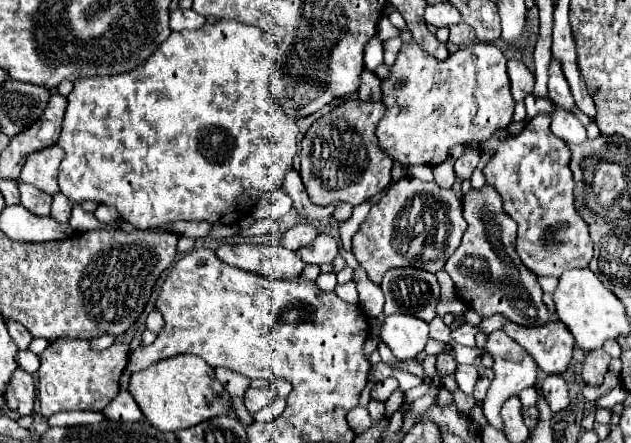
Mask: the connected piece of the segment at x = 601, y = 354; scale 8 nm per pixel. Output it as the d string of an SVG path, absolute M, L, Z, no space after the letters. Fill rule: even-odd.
M593 349L587 353L585 361L583 361L583 371L581 371L581 377L587 385L599 385L603 383L603 377L609 369L609 361L611 361L611 355L605 353L603 349Z

